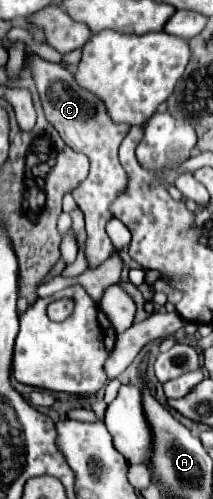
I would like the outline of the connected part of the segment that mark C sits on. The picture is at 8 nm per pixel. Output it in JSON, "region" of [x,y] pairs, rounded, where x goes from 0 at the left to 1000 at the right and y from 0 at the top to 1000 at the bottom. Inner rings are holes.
{"region":[[[146,114],[146,150],[211,222],[211,238],[277,263],[286,279],[352,299],[362,307],[390,307],[418,315],[418,351],[333,383],[352,407],[371,419],[399,427],[399,459],[408,459],[408,479],[399,479],[399,519],[408,519],[408,539],[465,535],[531,499],[521,479],[493,467],[493,447],[521,439],[512,411],[540,403],[568,379],[596,371],[596,351],[549,319],[549,299],[577,283],[577,275],[606,267],[606,251],[540,251],[493,226],[493,214],[474,202],[446,198],[446,190],[408,186],[380,178],[343,150],[239,122],[211,122],[192,114]]]}

